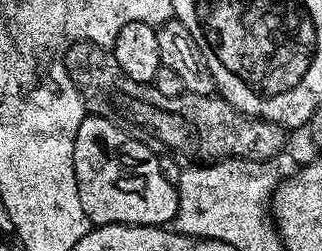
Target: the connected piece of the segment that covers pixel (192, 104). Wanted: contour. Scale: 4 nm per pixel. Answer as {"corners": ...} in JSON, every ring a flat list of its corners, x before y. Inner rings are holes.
{"corners":[[94,43,70,44,66,50,66,72,70,74,70,79,76,85,82,104,89,114,112,121,112,125,152,149,157,156,173,155,179,161,189,161,194,165,205,165,224,159,247,159,263,163,287,150,287,128,263,119,254,119,251,115,236,110,225,99,214,95,183,93,178,97,164,97,164,93,160,93,160,89,153,85,129,79,120,69,120,65,116,65,116,57,107,48,97,47]]}

